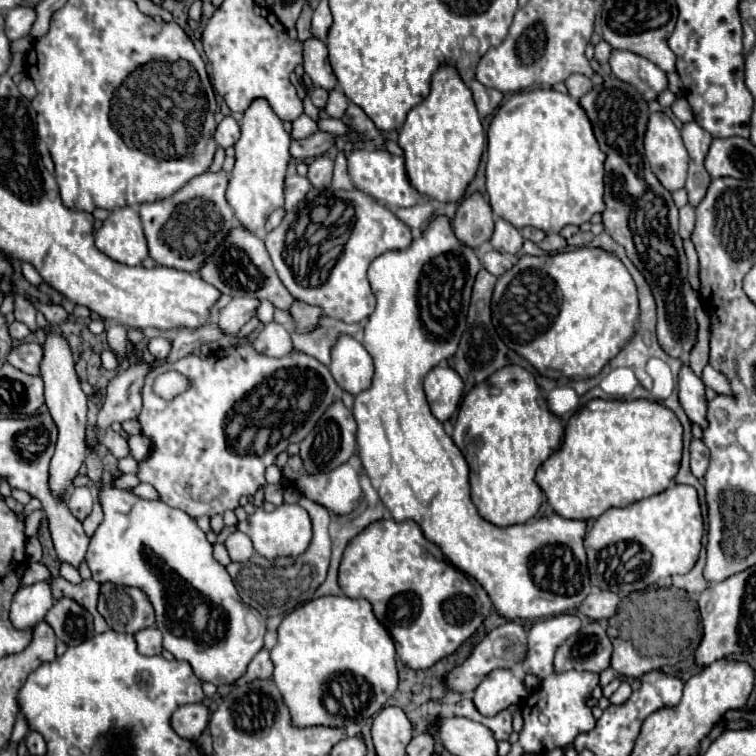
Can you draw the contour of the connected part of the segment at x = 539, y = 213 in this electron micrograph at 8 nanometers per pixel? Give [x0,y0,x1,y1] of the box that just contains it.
[486,89,604,233]

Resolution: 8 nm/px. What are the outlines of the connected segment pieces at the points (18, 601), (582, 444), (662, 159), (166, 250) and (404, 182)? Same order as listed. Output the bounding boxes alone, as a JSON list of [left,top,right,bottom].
[[10,581,54,631],[536,399,682,519],[644,113,688,193],[138,171,236,273],[348,149,420,207]]

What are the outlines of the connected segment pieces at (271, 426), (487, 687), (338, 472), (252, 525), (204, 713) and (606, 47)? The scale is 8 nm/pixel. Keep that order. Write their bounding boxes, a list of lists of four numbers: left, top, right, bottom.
[[138,343,338,519],[472,669,526,717],[282,453,362,515],[238,505,312,561],[170,703,208,743],[594,40,612,64]]

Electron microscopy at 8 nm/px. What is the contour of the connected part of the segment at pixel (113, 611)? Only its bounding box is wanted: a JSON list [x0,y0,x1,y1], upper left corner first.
[98,583,154,635]

